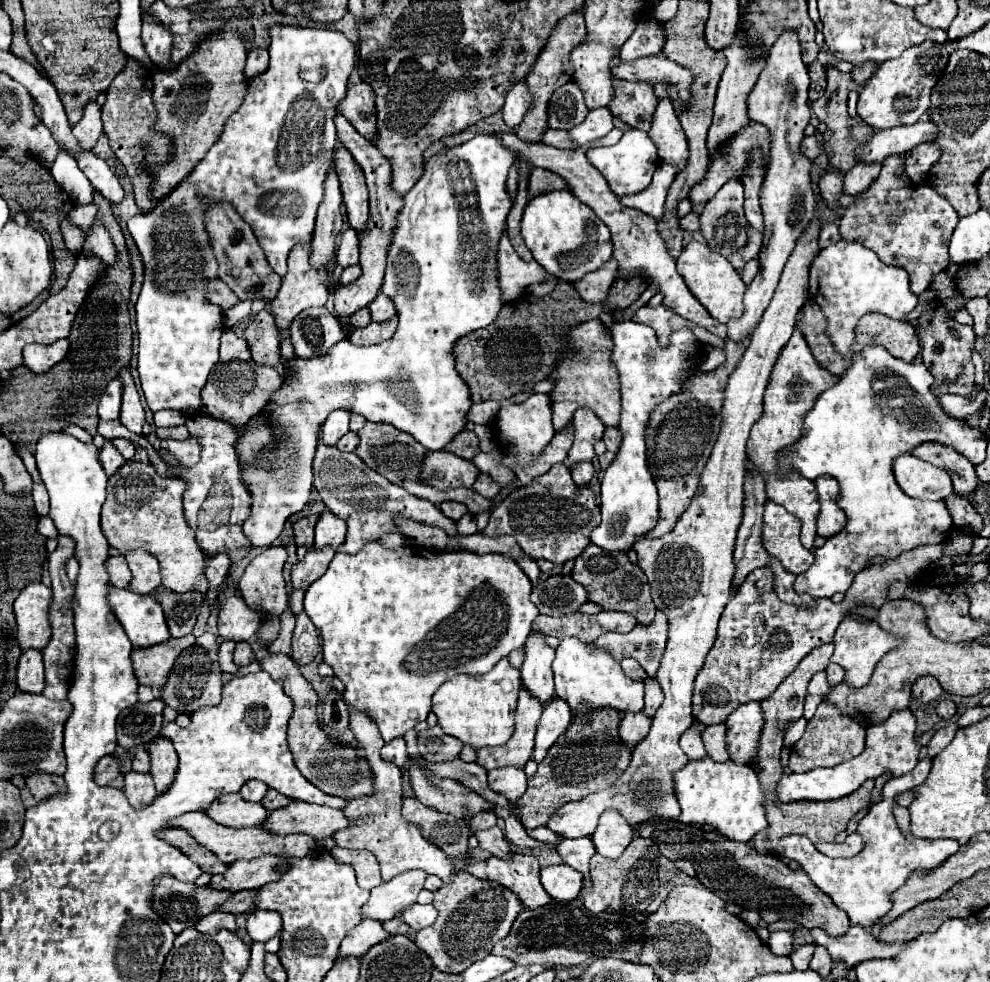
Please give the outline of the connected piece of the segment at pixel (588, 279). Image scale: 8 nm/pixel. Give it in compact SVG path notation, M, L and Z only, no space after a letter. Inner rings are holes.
M611 258L609 262L605 262L601 268L585 274L581 280L573 282L575 290L579 292L581 298L585 298L587 302L603 302L605 296L609 294L611 284L617 278L617 260Z

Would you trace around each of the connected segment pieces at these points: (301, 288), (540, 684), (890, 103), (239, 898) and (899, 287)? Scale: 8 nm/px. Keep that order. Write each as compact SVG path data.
M305 244L301 248L295 248L289 254L289 270L283 276L283 284L281 284L277 298L271 302L271 314L275 318L275 326L279 332L289 330L293 318L301 310L305 310L309 306L325 306L325 302L327 302L329 290L325 286L325 272L319 272L309 264L309 252L311 252L311 244Z
M537 632L529 634L525 650L527 650L525 662L521 666L523 686L533 698L537 698L545 706L555 698L553 672L551 672L551 662L553 662L555 650L549 648L545 644L545 636L541 638Z
M923 42L905 50L899 58L887 60L879 64L877 72L863 86L857 102L857 114L873 128L887 130L903 124L915 124L929 110L929 94L939 80L939 72L943 74L949 60L949 52L943 44Z
M257 892L231 894L229 900L225 900L221 906L217 906L217 912L229 912L229 914L251 912L251 910L255 910L255 894L257 894Z
M839 240L837 244L821 250L813 260L809 274L809 294L825 312L829 338L843 356L849 356L851 352L851 346L855 342L855 326L861 316L869 312L881 312L893 318L901 318L907 314L901 320L915 322L919 320L925 306L937 300L937 294L933 290L925 290L919 294L917 302L917 296L909 292L909 278L903 268L889 268L887 264L881 264L881 260L877 260L877 254L869 252L869 248L845 240Z

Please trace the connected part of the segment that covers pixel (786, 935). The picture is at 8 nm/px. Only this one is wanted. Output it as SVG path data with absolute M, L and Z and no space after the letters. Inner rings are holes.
M771 932L767 944L773 954L789 956L793 950L793 934L791 932Z

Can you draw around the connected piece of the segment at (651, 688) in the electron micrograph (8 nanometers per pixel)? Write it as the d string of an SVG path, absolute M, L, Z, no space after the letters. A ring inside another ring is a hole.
M647 678L645 680L645 708L643 708L643 714L647 718L653 718L657 708L661 706L661 702L663 702L663 696L661 696L661 688L659 688L657 680Z

